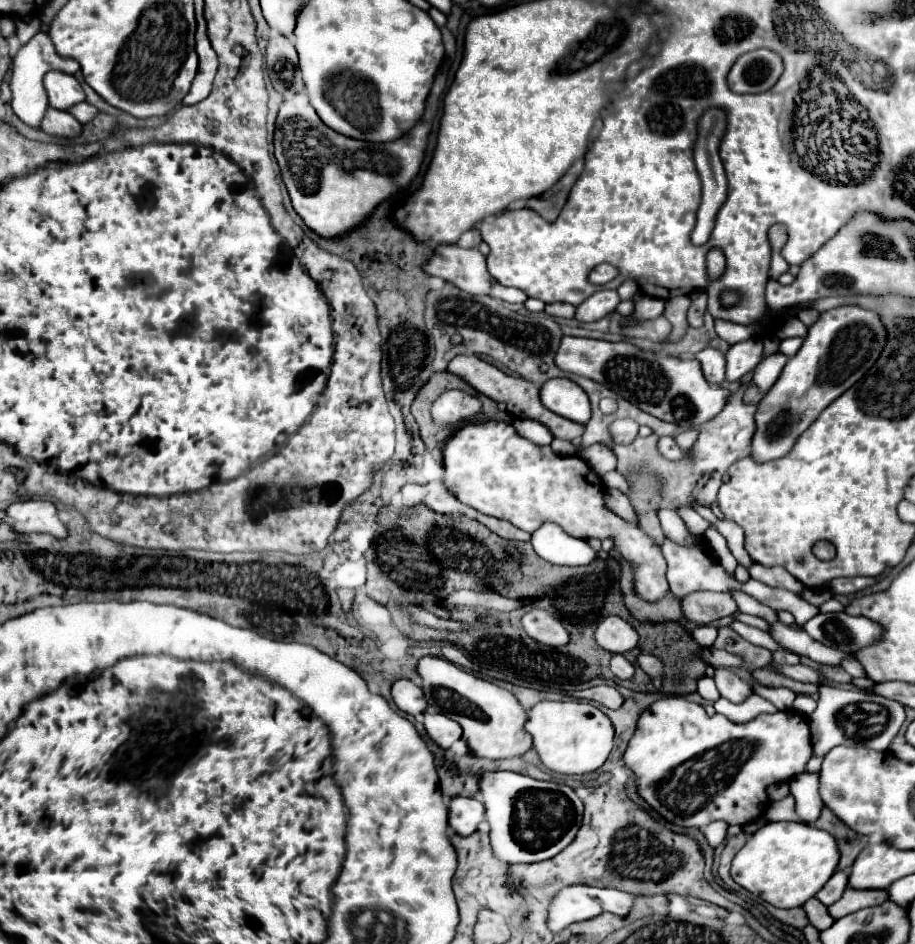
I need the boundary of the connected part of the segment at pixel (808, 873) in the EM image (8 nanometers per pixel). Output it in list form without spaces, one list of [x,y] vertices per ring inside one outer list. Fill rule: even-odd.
[[[773,821],[757,829],[739,849],[731,863],[731,877],[763,901],[781,909],[793,909],[815,897],[835,873],[837,863],[837,841],[827,831],[799,821]]]

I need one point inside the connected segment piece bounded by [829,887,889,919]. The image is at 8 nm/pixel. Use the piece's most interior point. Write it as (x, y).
(853, 899)

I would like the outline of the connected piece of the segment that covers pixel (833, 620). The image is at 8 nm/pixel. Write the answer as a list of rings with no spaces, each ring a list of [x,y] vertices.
[[[819,613],[803,625],[803,629],[823,645],[841,651],[859,651],[883,639],[885,627],[867,619],[847,613]]]

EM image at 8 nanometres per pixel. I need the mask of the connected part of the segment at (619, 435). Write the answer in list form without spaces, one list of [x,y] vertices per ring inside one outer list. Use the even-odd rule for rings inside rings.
[[[619,419],[619,421],[613,421],[609,429],[611,429],[613,443],[617,443],[617,445],[629,445],[629,443],[635,441],[639,425],[635,421],[631,421],[631,419]]]

